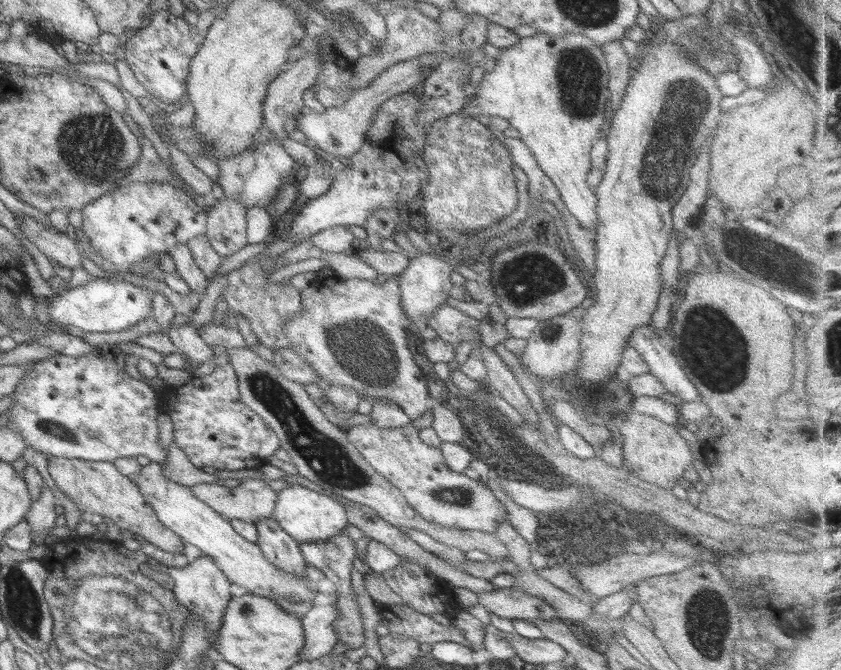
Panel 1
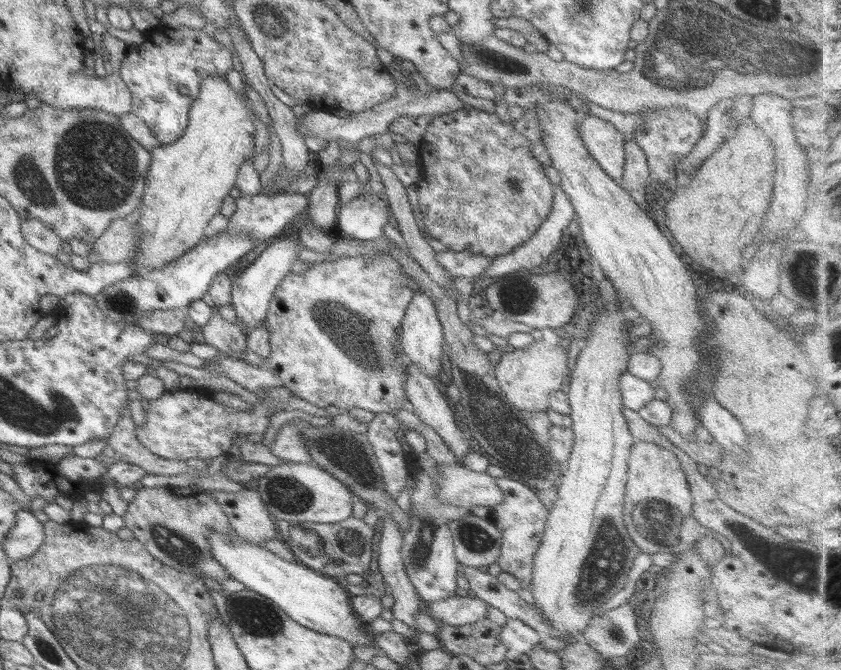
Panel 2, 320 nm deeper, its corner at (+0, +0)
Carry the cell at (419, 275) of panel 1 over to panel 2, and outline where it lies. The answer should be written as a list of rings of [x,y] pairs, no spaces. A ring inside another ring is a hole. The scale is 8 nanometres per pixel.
[[[414,292],[400,320],[400,327],[402,332],[399,332],[398,339],[404,359],[411,362],[425,376],[435,378],[441,370],[441,346],[444,344],[444,338],[434,304],[431,304],[426,294]]]

